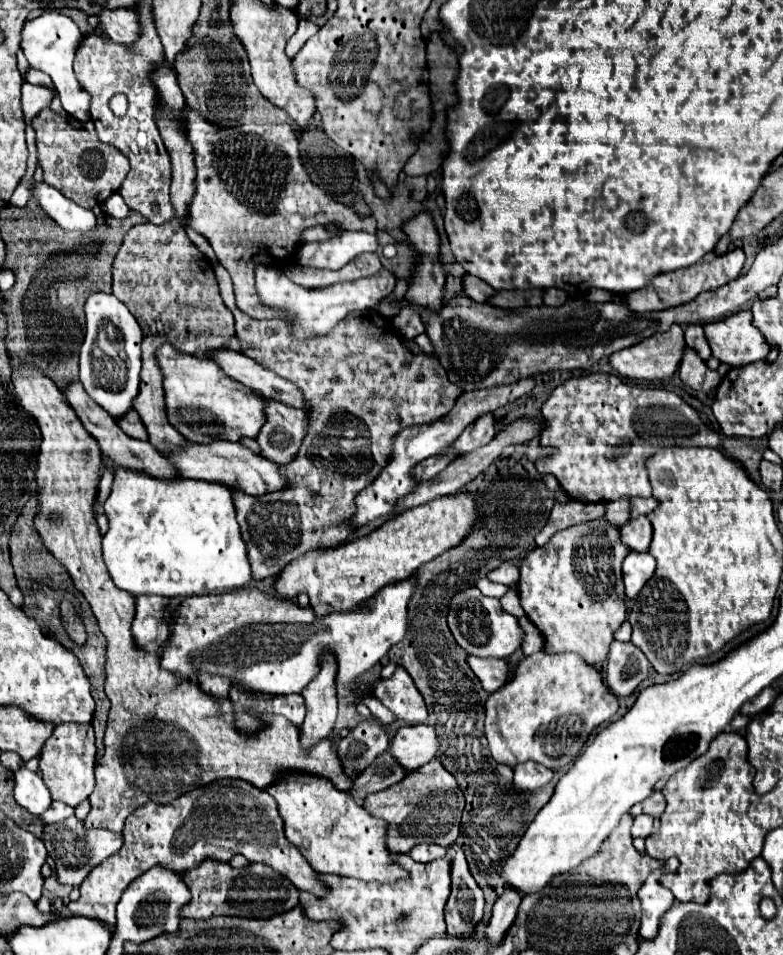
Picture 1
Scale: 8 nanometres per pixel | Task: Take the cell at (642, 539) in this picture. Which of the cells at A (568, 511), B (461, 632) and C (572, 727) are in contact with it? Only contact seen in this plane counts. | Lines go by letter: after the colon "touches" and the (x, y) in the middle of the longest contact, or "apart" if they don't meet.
A: apart
B: apart
C: apart

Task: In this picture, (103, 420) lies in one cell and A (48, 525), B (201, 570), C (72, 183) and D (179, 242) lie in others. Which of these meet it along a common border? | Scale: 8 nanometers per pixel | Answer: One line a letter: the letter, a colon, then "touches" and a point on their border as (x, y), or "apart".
A: touches (83, 424)
B: touches (147, 471)
C: apart
D: touches (156, 448)

